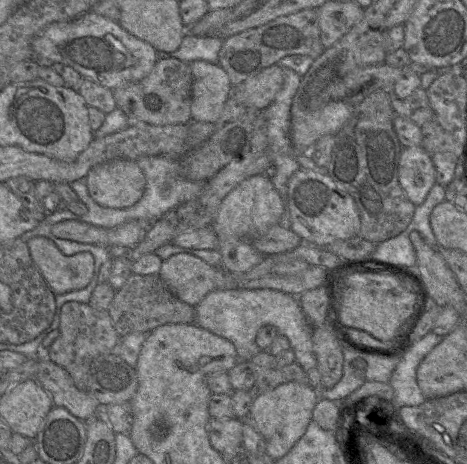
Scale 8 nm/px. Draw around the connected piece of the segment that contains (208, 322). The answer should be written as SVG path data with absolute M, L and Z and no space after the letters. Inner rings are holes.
M271 289L216 290L209 293L195 309L195 324L231 341L240 361L249 361L261 351L256 343L257 333L263 326L272 325L278 334L289 340L296 363L306 372L317 367L312 341L313 326L293 295Z

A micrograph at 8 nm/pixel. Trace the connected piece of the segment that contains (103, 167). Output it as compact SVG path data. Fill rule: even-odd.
M115 159L96 166L87 174L85 182L92 199L108 208L129 208L146 189L144 173L130 159Z

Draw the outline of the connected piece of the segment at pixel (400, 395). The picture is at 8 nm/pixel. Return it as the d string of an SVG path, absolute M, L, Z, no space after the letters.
M429 332L417 342L413 342L409 350L400 357L400 361L389 380L394 389L391 402L396 408L419 406L426 401L417 383L417 368L424 357L441 342L442 338Z

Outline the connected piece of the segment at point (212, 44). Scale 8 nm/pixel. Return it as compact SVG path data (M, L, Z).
M186 34L176 51L158 52L158 60L175 58L187 64L196 60L217 63L223 41L218 36L197 37Z

